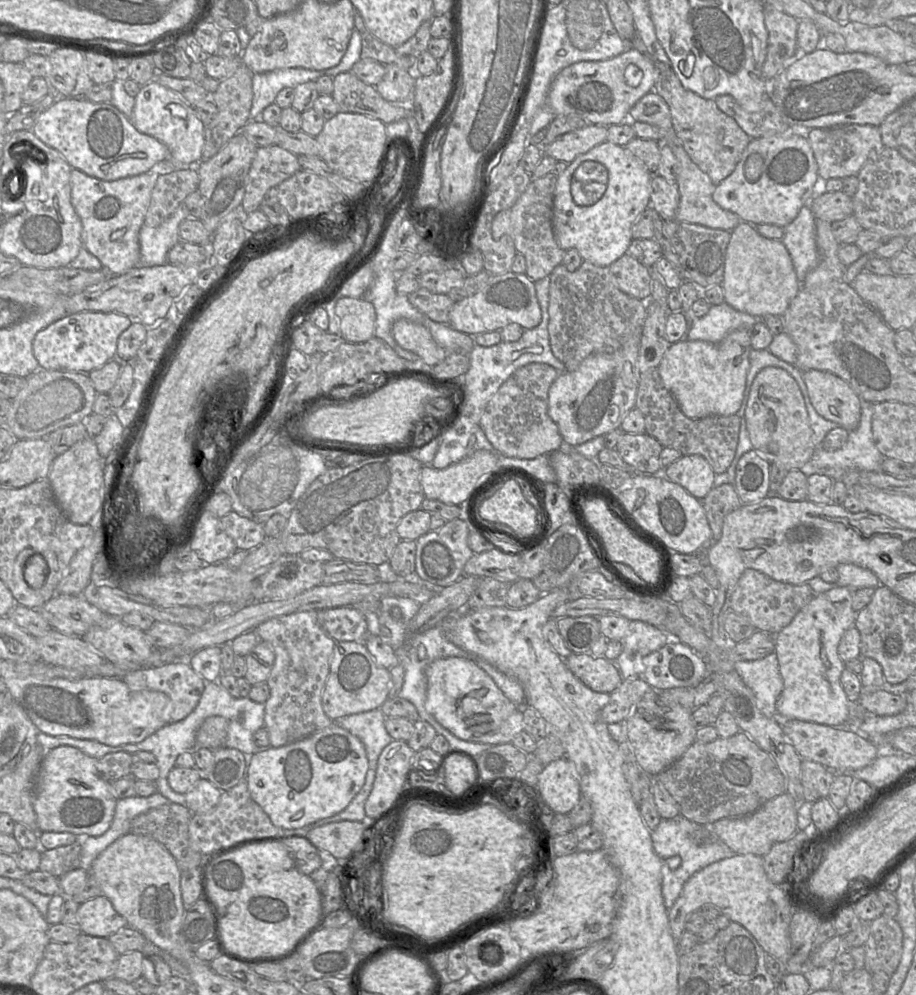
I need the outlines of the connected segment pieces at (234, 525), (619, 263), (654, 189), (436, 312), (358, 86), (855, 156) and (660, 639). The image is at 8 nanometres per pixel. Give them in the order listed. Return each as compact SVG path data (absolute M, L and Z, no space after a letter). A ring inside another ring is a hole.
M235 511L220 518L224 531L234 540L237 549L251 551L266 539L263 524L245 518Z
M627 253L609 266L615 285L625 294L639 300L651 294L649 268Z
M659 175L651 179L650 206L664 221L674 221L680 202L676 183L670 183Z
M419 287L407 297L411 305L432 321L449 324L449 312L454 302L447 294L436 294Z
M342 72L333 78L331 94L339 112L351 112L378 119L384 124L411 115L409 103L393 103L382 98L375 86L365 84L351 72Z
M845 125L832 128L813 128L807 135L818 166L818 175L825 181L857 175L872 153L883 149L879 127L873 125Z
M633 620L629 625L629 635L621 641L622 653L612 662L615 662L623 679L638 676L643 678L643 658L665 646L671 639L669 634L657 627Z

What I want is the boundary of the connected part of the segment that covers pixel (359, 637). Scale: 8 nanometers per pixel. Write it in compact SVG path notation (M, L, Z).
M354 606L321 609L317 612L318 624L336 642L364 641L368 635L365 616Z

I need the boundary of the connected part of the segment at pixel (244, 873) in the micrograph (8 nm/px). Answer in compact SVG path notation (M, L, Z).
M282 842L249 845L213 860L205 870L205 891L222 948L245 957L289 950L316 922L321 902L316 884L297 869Z

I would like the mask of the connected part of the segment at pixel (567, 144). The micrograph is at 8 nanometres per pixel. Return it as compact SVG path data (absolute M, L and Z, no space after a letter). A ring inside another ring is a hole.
M588 124L586 127L571 131L556 138L551 144L537 146L543 153L558 162L570 164L577 156L585 154L607 139L609 126Z

